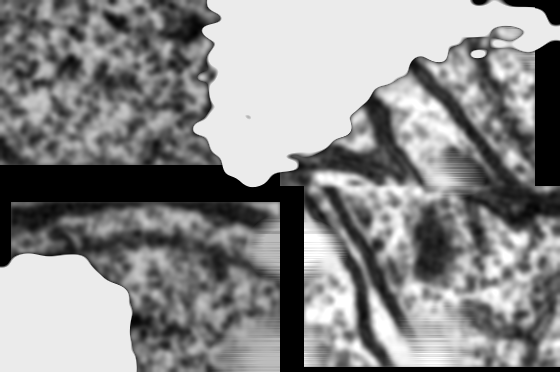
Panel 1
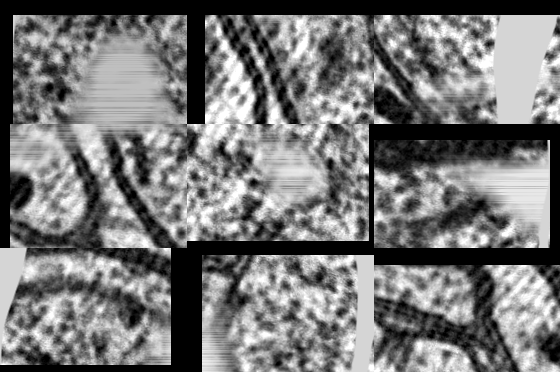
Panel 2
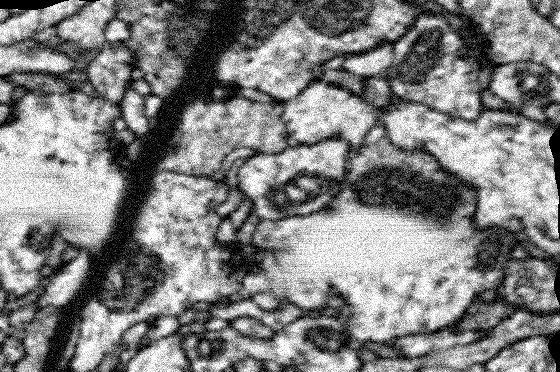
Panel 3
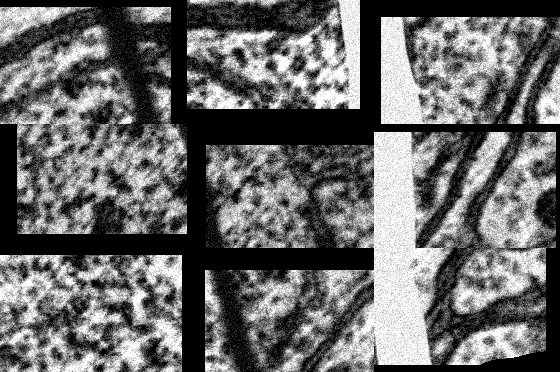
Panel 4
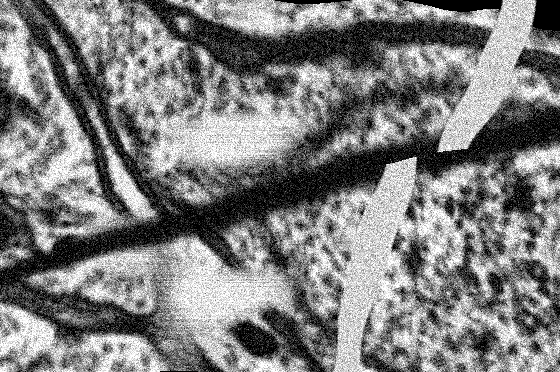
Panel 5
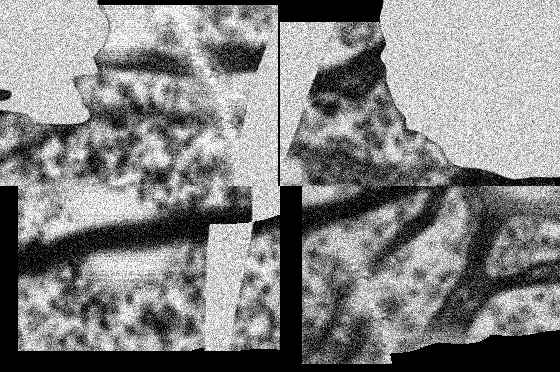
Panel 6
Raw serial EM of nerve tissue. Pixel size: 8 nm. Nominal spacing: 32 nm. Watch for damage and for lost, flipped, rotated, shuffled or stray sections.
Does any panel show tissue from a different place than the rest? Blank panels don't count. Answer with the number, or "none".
3

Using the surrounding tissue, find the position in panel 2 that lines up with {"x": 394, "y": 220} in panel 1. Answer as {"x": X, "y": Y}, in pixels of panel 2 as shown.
{"x": 300, "y": 31}

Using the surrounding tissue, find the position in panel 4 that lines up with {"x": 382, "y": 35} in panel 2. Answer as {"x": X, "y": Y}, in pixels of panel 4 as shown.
{"x": 338, "y": 310}

